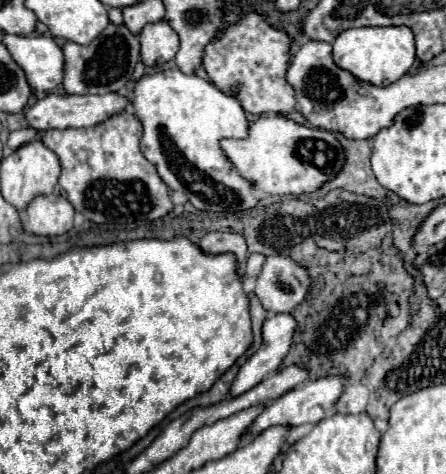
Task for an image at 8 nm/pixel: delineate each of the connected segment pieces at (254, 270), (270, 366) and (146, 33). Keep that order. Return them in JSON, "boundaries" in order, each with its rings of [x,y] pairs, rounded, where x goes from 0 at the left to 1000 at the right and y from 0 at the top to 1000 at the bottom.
{"boundaries":[[[[561,536],[556,540],[556,553],[552,553],[552,586],[574,586],[578,578],[583,578],[583,570],[587,570],[587,557],[592,557],[592,544],[596,540],[587,540],[587,536]]],[[[601,662],[587,688],[587,730],[552,759],[538,776],[516,835],[529,840],[596,797],[596,789],[619,785],[632,755],[646,747],[655,726],[655,700],[664,692],[664,675],[650,662]]],[[[368,42],[327,51],[314,68],[314,101],[314,118],[327,139],[372,135],[399,110],[399,72]]]]}

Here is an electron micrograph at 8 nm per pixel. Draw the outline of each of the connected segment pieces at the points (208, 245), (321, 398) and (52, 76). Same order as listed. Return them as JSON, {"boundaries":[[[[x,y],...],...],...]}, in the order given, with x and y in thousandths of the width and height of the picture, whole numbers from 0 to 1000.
{"boundaries":[[[[471,489],[448,506],[448,527],[471,536],[471,540],[493,540],[493,536],[525,536],[529,553],[538,557],[552,540],[552,506],[538,494],[520,489]]],[[[731,793],[731,797],[717,797],[717,802],[700,802],[700,806],[686,806],[686,810],[668,810],[664,819],[646,823],[637,835],[628,835],[610,852],[601,852],[583,869],[583,878],[574,878],[574,886],[565,886],[565,895],[556,899],[552,920],[574,924],[574,920],[583,920],[605,899],[659,903],[659,899],[677,899],[677,895],[709,895],[709,890],[717,890],[731,878],[731,869],[762,840],[771,810],[776,810],[771,793]]],[[[9,76],[27,122],[54,143],[81,194],[112,194],[143,169],[143,110],[117,76]]]]}

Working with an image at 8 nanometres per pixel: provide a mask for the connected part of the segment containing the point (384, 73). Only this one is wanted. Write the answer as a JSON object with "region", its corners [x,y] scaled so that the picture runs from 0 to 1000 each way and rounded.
{"region":[[[910,55],[870,59],[785,59],[749,89],[749,131],[758,143],[785,152],[798,169],[834,181],[870,181],[906,160],[928,135],[928,76]]]}

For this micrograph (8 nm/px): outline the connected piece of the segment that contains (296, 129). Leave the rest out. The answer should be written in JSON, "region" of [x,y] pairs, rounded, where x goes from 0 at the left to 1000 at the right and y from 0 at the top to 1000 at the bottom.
{"region":[[[596,241],[561,262],[561,278],[543,295],[498,295],[493,308],[538,367],[565,380],[578,405],[601,409],[695,409],[762,367],[776,321],[753,283],[722,270],[668,262],[641,245]]]}

